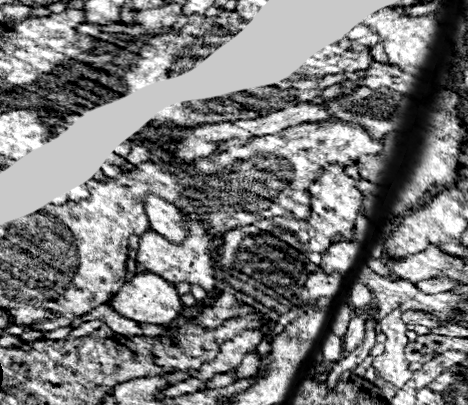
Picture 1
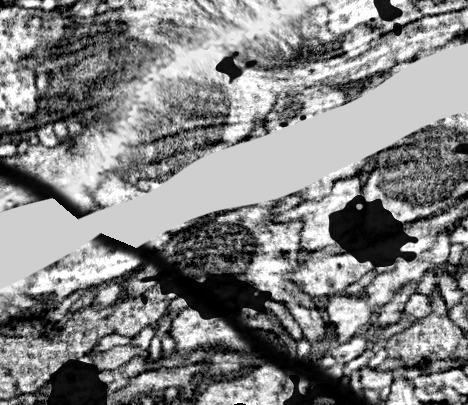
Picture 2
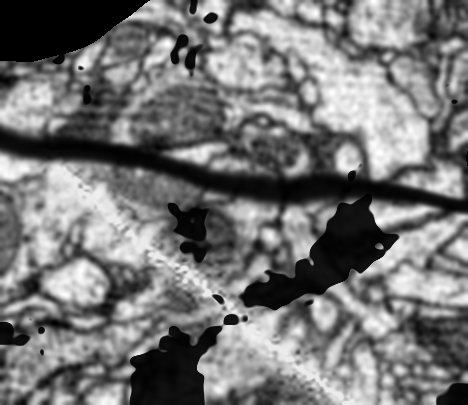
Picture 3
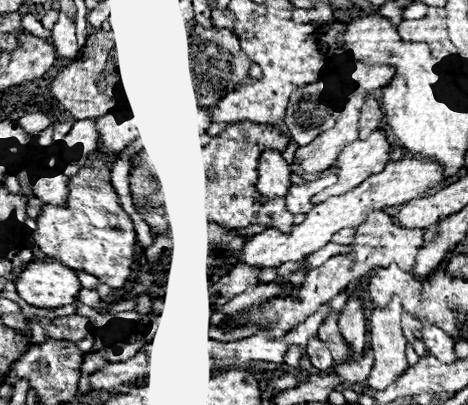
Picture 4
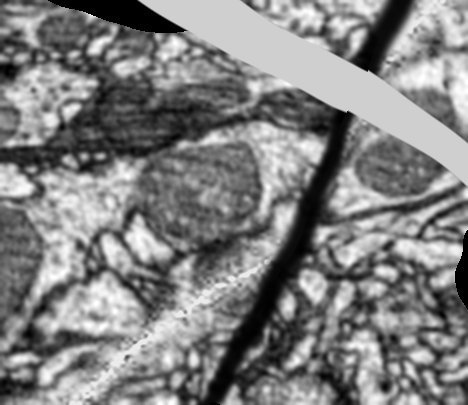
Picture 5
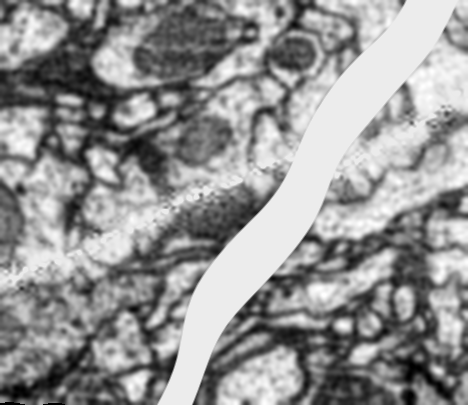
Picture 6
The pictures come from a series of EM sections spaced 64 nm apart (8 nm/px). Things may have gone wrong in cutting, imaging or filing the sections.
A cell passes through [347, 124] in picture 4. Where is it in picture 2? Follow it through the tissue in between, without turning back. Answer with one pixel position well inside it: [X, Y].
[295, 115]

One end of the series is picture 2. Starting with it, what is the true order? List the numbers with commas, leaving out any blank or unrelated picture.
2, 5, 3, 1, 6, 4

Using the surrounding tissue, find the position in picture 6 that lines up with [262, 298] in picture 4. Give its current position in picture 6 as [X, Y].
[317, 277]

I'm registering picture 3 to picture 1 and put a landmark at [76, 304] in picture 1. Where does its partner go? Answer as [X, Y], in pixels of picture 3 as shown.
[15, 286]

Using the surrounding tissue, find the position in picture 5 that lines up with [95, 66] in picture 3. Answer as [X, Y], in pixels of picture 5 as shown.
[107, 57]

